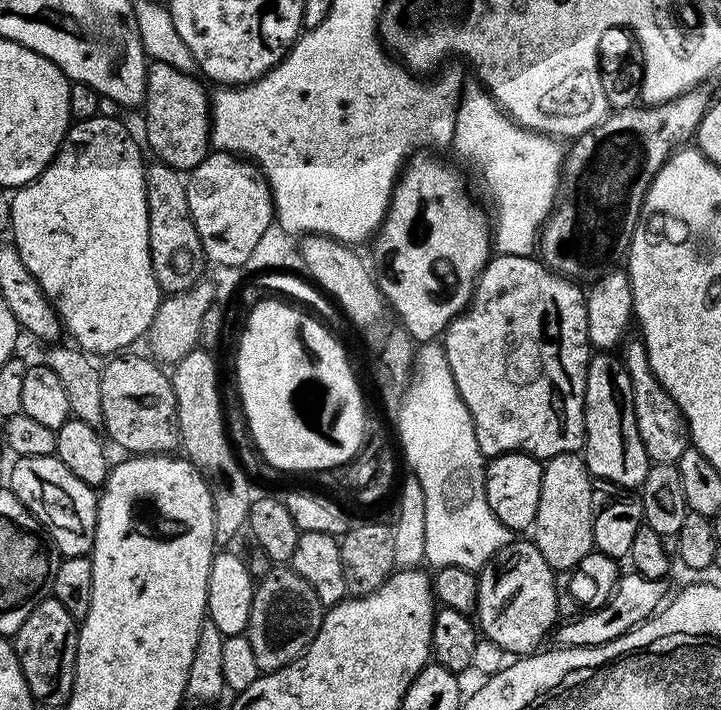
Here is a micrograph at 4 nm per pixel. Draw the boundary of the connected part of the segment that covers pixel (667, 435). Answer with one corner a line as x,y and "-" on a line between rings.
636,338
636,341
622,352
622,359
630,374
630,382
634,390
634,418
638,422
638,434
642,434
642,446
646,446
649,461
658,464
675,464
690,446
688,423
684,421
684,416
680,413
674,398
670,398
670,394
661,386
658,378
654,378
643,339

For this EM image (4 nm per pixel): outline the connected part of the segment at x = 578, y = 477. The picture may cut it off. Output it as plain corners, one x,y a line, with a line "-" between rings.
580,452
558,454
544,464
542,494
538,498
538,514
530,529
530,539
557,573
576,568
578,562
594,550
592,484
593,477

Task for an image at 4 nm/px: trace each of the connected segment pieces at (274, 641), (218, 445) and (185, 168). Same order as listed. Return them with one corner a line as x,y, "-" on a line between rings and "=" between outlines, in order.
276,566
255,585
246,633
250,647
258,657
261,673
277,672
293,664
314,642
324,621
326,606
314,594
310,582
293,572
291,567
=
197,346
186,358
182,358
174,365
170,372
172,389
176,395
176,422
180,426
180,444
184,448
183,455
191,460
192,465
201,472
212,489
212,505
214,506
214,530
216,531
216,543
220,546
228,546
232,539
241,531
245,531
250,514
250,506
254,499
252,484
244,473
242,465
236,461
232,453
232,444
228,441
228,432
224,429
224,408
220,405
220,376
216,373
216,360
211,351
=
153,63
148,69
148,81
146,82
146,94
142,105
144,112
144,132
148,135
148,144
157,161
161,164
169,164
177,172
184,174
196,168
198,162
208,157
210,141
212,139
212,106
210,103
209,89
204,89
195,80
192,72
183,72
169,64

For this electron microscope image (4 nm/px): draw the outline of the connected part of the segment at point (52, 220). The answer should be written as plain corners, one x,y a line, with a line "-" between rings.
99,114
75,121
64,134
64,140
56,157
28,184
15,189
10,196
10,240
15,244
26,270
38,282
40,289
46,294
46,298
54,306
54,310
60,315
61,321
66,325
66,332
73,336
75,343
89,354
96,352
108,352
107,354
120,354
128,348
136,339
143,337
148,328
154,322
154,314
158,310
162,299
162,289
158,278
154,274
154,266
150,258
150,238
148,237
148,207
146,206
146,178
144,169
146,159
140,153
134,137
128,133
126,125
116,116
101,116

